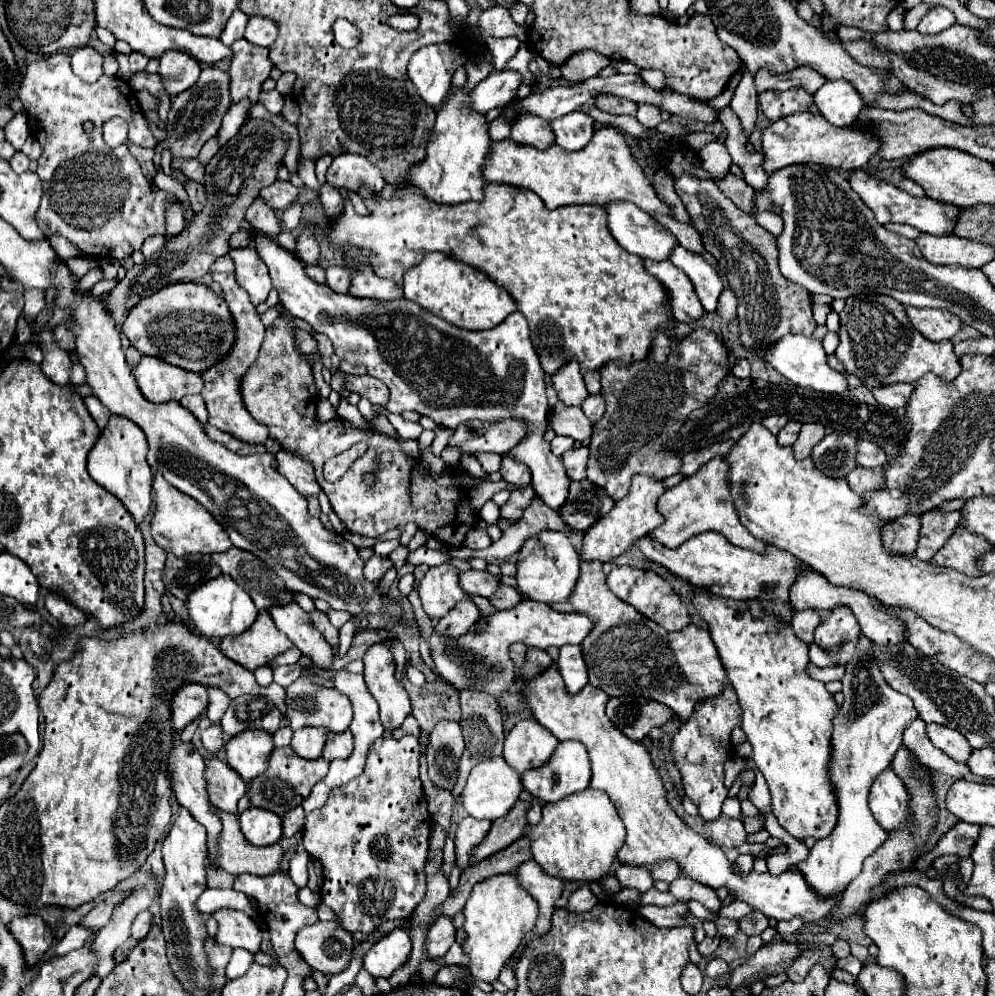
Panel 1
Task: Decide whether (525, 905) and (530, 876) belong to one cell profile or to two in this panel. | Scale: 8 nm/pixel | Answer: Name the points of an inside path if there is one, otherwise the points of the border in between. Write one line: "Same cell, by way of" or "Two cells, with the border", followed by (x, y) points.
Two cells, with the border (527, 933), (534, 929), (537, 917), (539, 916), (538, 901), (526, 889), (523, 889), (523, 886), (514, 876), (514, 872)

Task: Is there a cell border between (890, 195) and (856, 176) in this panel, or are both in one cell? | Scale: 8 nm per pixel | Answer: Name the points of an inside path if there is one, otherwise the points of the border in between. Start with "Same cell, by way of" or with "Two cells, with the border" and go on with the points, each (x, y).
Same cell, by way of (891, 190), (883, 192), (865, 189)

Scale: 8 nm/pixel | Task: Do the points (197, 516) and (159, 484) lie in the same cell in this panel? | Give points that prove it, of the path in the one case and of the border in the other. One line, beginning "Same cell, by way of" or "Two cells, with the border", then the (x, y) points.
Same cell, by way of (178, 519)

